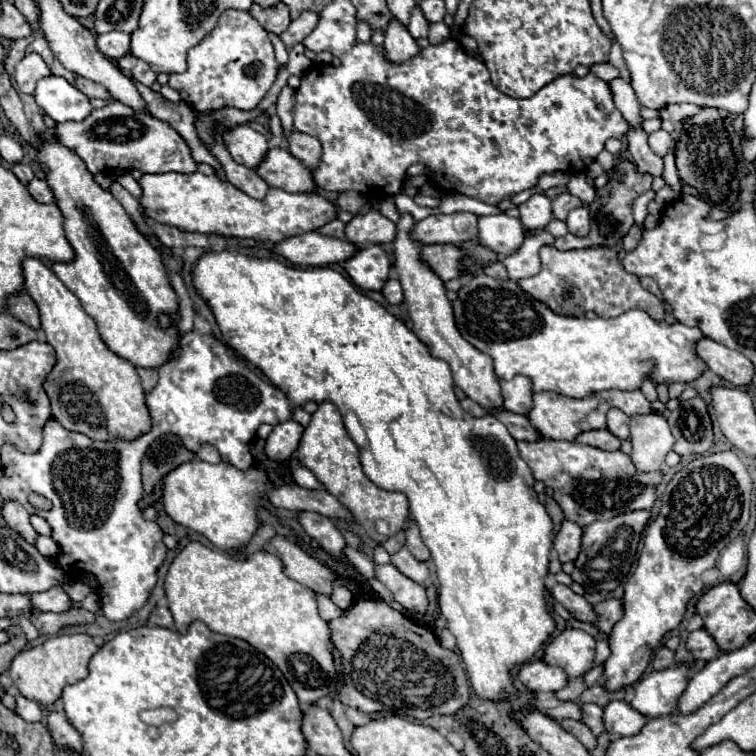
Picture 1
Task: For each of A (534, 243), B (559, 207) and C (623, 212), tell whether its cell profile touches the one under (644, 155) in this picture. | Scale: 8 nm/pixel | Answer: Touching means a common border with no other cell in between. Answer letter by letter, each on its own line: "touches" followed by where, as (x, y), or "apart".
A: apart
B: apart
C: touches (641, 171)

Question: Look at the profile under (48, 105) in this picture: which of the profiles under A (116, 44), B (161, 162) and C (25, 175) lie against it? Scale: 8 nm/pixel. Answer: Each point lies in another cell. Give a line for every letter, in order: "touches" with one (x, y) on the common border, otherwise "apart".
A: apart
B: touches (76, 120)
C: apart

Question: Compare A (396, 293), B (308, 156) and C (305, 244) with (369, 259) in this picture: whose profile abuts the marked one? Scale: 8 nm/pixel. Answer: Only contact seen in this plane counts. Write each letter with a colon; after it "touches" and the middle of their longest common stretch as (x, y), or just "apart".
A: touches (385, 283)
B: apart
C: touches (352, 256)

